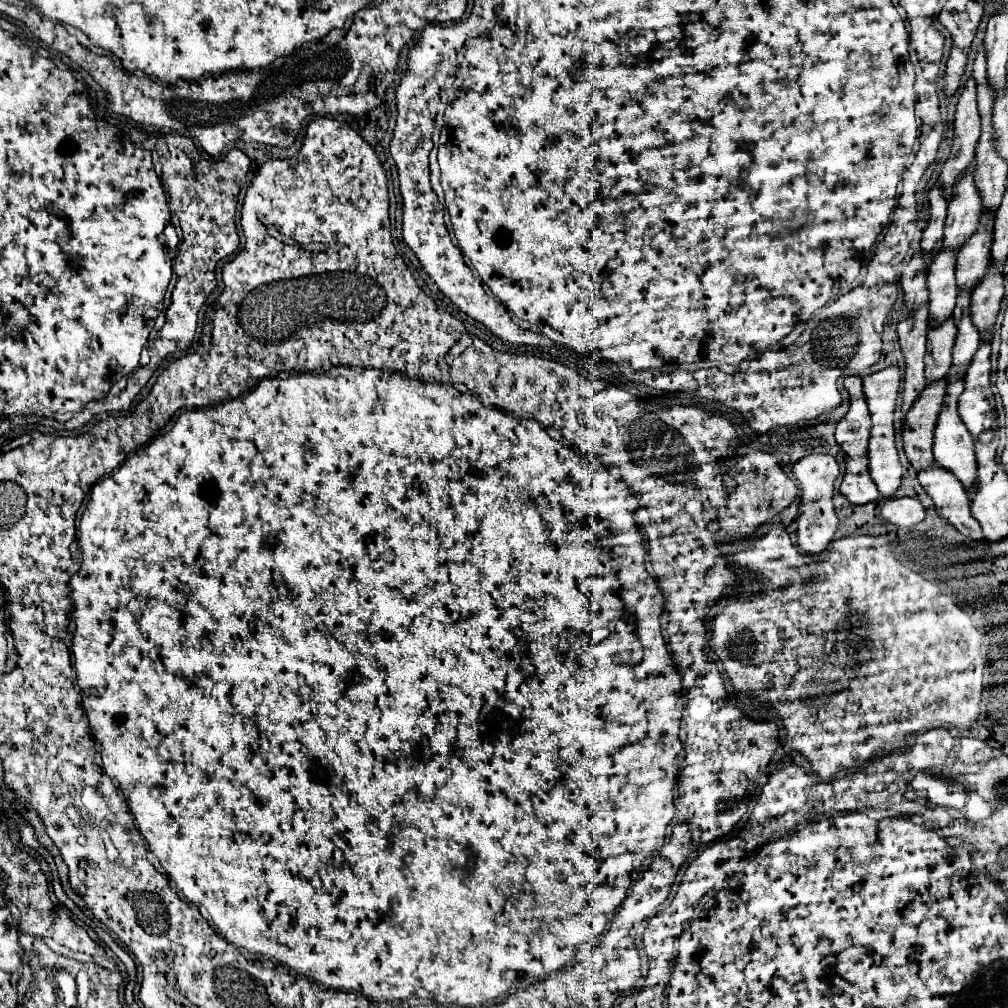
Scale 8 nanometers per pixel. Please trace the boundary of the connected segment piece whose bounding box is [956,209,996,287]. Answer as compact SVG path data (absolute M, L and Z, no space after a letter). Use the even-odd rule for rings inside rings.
M984 209L976 231L958 249L956 283L960 283L960 287L964 287L964 283L972 283L972 287L976 287L976 279L984 275L984 263L990 259L990 247L994 241L994 219L994 211Z

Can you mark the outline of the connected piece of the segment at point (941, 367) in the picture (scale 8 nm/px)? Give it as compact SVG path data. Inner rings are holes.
M948 317L940 325L934 325L928 329L928 349L930 349L930 355L926 355L926 381L928 383L940 381L948 375L948 371L952 367L952 347L956 343L956 335L958 335L958 329L956 329L956 323L952 317Z

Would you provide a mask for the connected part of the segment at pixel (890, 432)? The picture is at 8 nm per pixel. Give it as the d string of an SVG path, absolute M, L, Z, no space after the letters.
M888 365L886 369L872 373L868 377L864 377L864 395L868 401L868 409L872 415L872 437L868 443L868 469L870 469L870 477L876 483L880 495L892 497L896 493L896 489L900 487L900 479L902 479L902 465L898 459L898 451L894 445L894 407L896 407L896 397L898 397L898 387L900 387L900 369L898 365Z

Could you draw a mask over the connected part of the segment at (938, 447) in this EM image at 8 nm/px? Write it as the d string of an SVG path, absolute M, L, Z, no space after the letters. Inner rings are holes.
M950 375L946 379L946 397L944 397L944 407L936 423L934 431L934 459L940 463L940 467L954 471L954 475L960 479L960 483L968 489L968 483L972 483L974 473L976 473L976 457L972 455L972 435L964 427L958 411L956 411L956 399L960 397L960 391L964 389L964 377L962 375Z

